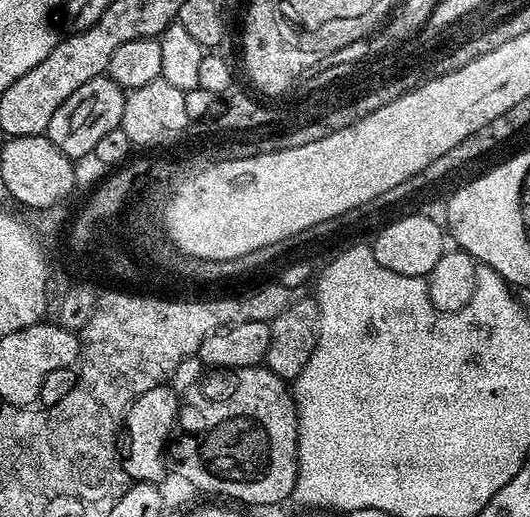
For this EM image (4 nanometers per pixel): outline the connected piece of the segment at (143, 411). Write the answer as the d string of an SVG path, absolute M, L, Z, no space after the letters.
M170 383L152 387L152 391L144 391L144 395L140 395L136 403L132 403L124 426L124 456L122 458L122 466L130 476L131 482L158 483L161 482L162 476L167 476L166 450L174 427L178 423L179 404L179 390Z

